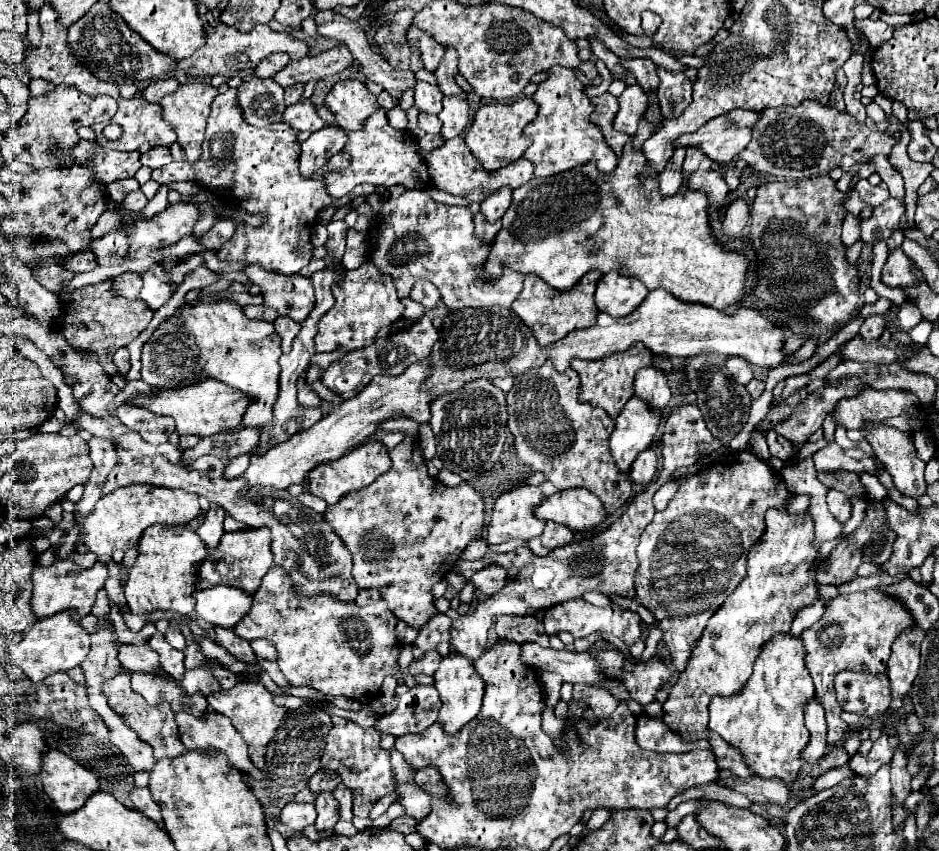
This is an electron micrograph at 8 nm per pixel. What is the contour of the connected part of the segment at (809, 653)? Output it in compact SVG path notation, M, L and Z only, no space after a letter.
M870 588L851 595L837 595L835 599L831 599L825 607L823 617L803 633L801 639L805 647L805 663L815 683L815 697L823 703L827 715L829 745L841 743L849 733L849 725L841 719L843 709L839 709L839 703L835 699L835 675L845 669L859 673L871 671L871 675L883 673L885 663L891 655L893 641L903 629L913 625L915 619L899 599L883 593L880 588Z

